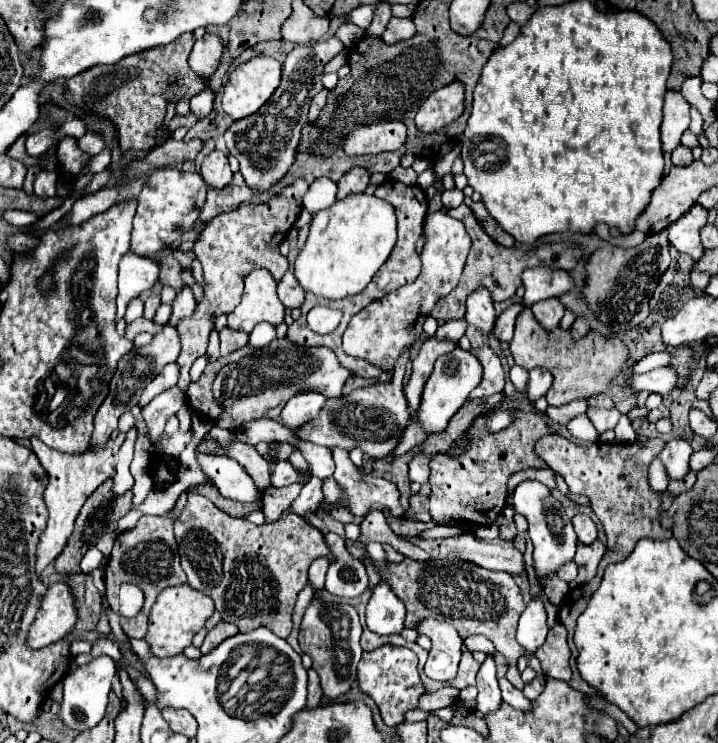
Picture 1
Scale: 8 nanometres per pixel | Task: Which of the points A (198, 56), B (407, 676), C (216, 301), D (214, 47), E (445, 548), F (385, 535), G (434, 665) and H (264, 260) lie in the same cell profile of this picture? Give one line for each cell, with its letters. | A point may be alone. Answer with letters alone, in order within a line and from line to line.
A D
B
C H
E
F
G

